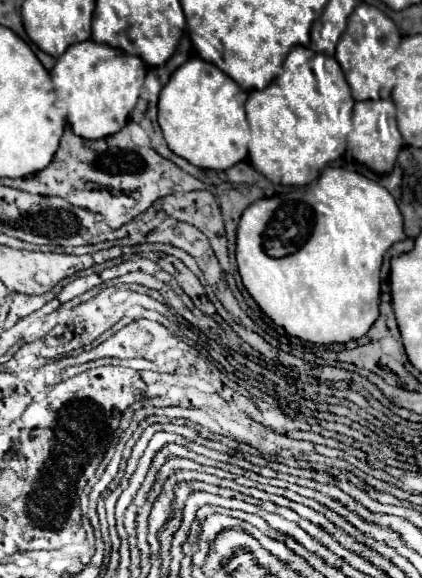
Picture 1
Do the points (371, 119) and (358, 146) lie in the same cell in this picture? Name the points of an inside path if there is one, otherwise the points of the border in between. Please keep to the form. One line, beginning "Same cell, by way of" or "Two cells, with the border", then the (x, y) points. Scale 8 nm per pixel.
Same cell, by way of (356, 138)

